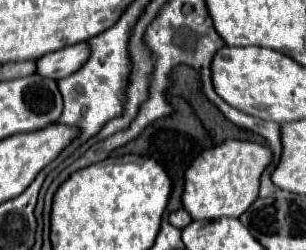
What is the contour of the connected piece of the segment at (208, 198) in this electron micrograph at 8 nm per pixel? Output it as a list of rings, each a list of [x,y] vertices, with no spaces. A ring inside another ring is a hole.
[[[225,141],[213,149],[203,151],[185,173],[183,207],[195,221],[241,217],[259,197],[261,175],[273,161],[269,147],[251,141]]]

